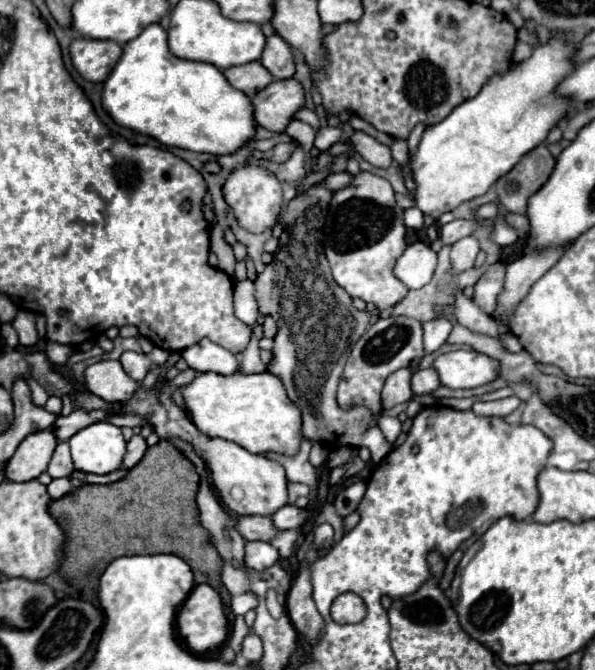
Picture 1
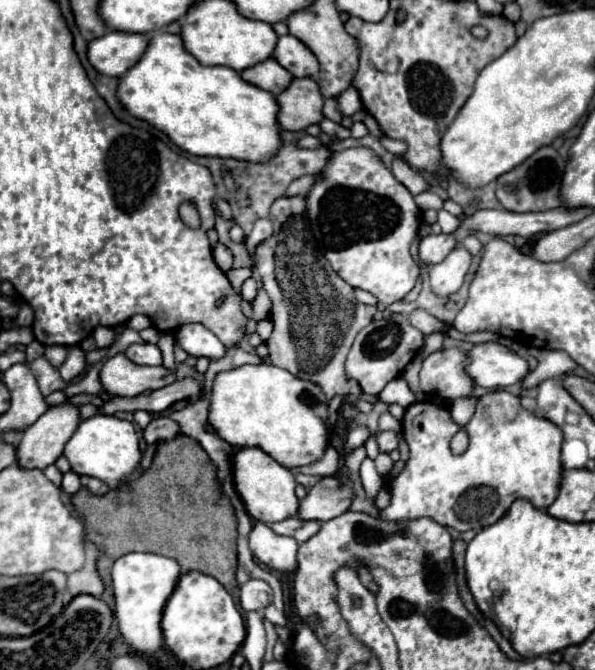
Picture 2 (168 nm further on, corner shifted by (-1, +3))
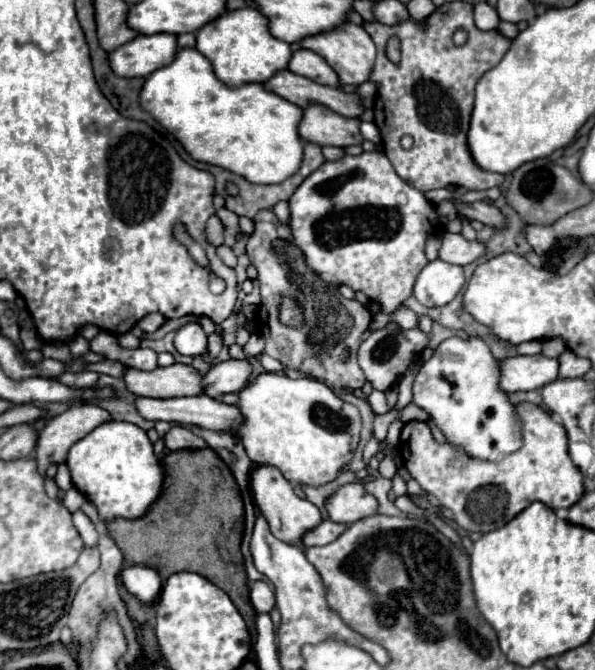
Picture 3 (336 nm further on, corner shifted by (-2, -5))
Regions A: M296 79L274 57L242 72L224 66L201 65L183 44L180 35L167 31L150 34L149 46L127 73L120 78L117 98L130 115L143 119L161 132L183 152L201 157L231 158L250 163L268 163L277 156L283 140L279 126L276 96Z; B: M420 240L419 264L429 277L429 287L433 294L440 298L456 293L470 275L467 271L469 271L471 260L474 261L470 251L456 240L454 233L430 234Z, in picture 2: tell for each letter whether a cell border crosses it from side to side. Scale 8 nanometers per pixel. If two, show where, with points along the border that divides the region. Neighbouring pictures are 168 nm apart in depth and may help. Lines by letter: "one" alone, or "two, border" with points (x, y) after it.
A: two, border (241, 72), (240, 74), (246, 80), (268, 90), (275, 96)
B: two, border (459, 243), (440, 261), (422, 267)

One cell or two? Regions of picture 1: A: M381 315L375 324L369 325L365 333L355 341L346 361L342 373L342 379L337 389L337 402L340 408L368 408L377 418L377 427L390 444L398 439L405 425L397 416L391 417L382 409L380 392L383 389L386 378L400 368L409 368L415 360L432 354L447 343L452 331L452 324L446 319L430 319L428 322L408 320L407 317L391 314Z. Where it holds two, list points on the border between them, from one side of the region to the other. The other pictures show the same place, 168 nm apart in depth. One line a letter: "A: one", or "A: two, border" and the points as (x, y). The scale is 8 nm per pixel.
A: two, border (423, 323), (422, 343), (425, 354)

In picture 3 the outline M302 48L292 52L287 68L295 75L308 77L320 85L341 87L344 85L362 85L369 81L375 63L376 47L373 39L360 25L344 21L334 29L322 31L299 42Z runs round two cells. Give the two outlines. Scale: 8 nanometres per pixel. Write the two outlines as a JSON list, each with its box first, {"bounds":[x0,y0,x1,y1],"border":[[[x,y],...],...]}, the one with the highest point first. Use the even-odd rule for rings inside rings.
[{"bounds":[299,20,376,87],"border":[[[347,20],[340,25],[335,25],[334,29],[303,37],[299,44],[303,49],[309,49],[320,55],[330,65],[330,68],[336,72],[340,87],[344,85],[359,86],[365,81],[369,81],[375,63],[376,47],[373,39],[360,25]]]},{"bounds":[287,48,340,87],"border":[[[300,48],[292,52],[287,68],[291,73],[308,77],[308,79],[312,79],[320,85],[340,87],[336,72],[320,55],[314,53],[314,51],[309,51],[309,49]]]}]

